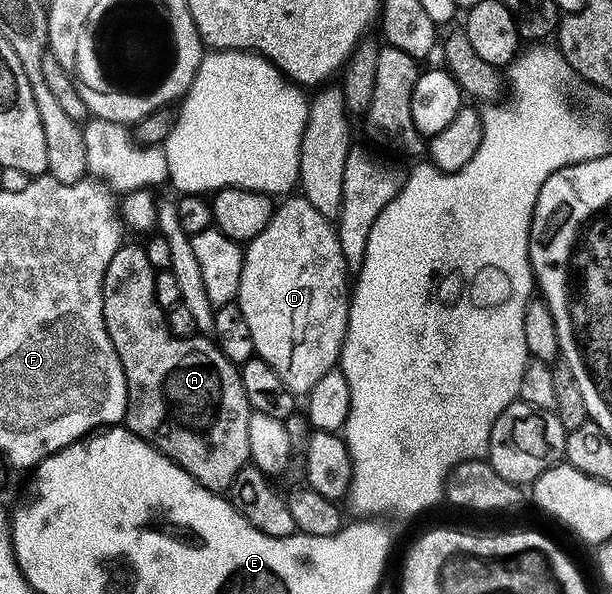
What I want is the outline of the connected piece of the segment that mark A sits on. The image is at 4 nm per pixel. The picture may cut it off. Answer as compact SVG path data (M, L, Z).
M124 241L123 245L113 252L113 260L105 268L103 277L103 315L105 316L105 328L109 332L109 340L113 340L113 348L123 365L125 380L127 381L127 416L125 419L126 429L139 438L144 438L148 444L162 452L169 460L173 460L183 471L193 479L199 482L206 490L216 492L230 491L233 484L233 476L241 472L241 468L248 465L250 459L249 448L249 416L252 412L249 400L245 396L245 388L241 384L239 375L239 366L227 359L214 341L207 336L192 336L190 338L178 338L169 332L167 327L167 316L165 311L157 304L157 296L153 296L153 280L155 279L156 270L153 264L149 264L149 259L145 256L145 248L138 241Z

